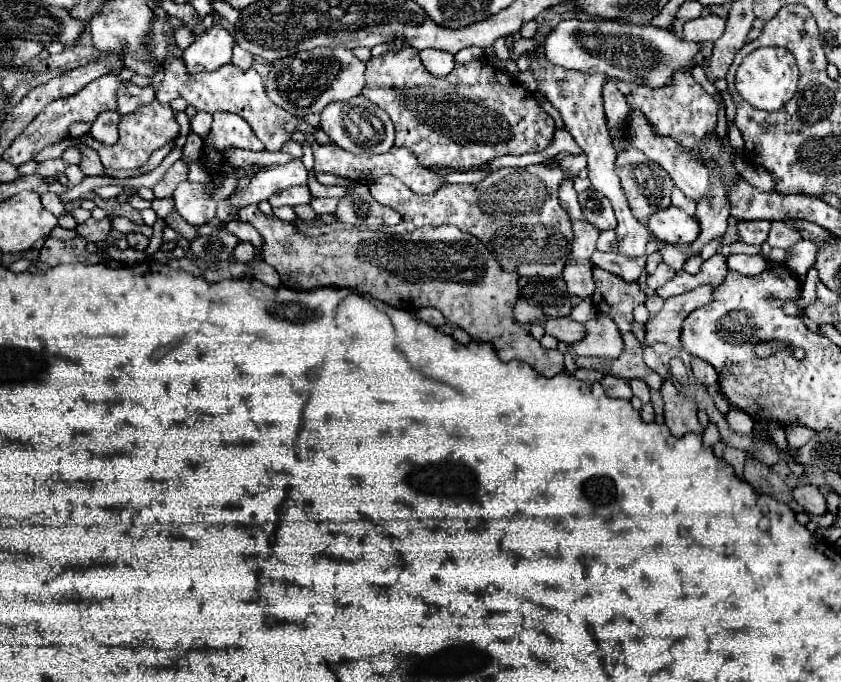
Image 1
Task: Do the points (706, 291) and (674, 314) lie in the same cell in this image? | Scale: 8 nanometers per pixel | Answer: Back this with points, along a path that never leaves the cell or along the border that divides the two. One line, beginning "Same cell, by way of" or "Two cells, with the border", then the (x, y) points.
Same cell, by way of (677, 302), (666, 313)

